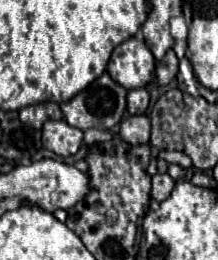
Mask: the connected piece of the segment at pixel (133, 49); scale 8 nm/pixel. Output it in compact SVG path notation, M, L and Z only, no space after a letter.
M132 37L118 45L110 57L108 73L124 89L146 87L156 79L156 59L142 37Z

